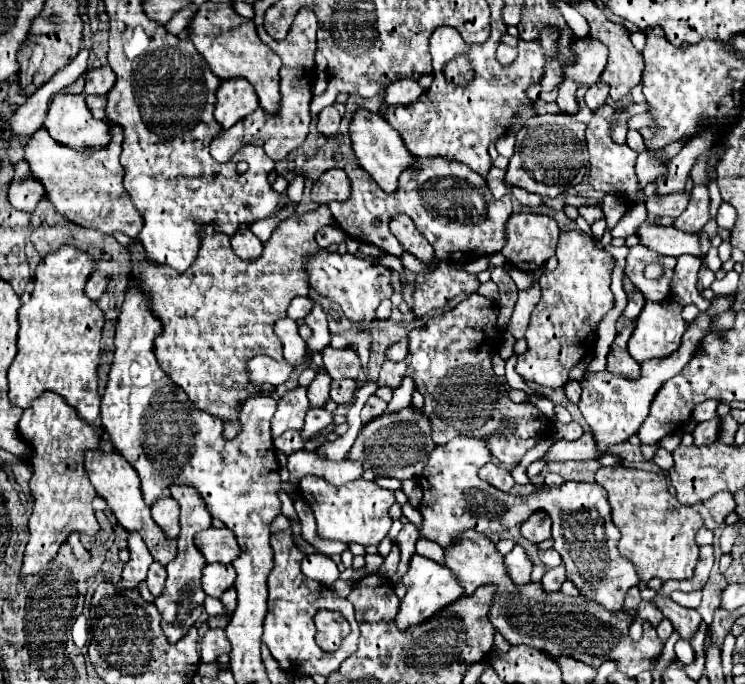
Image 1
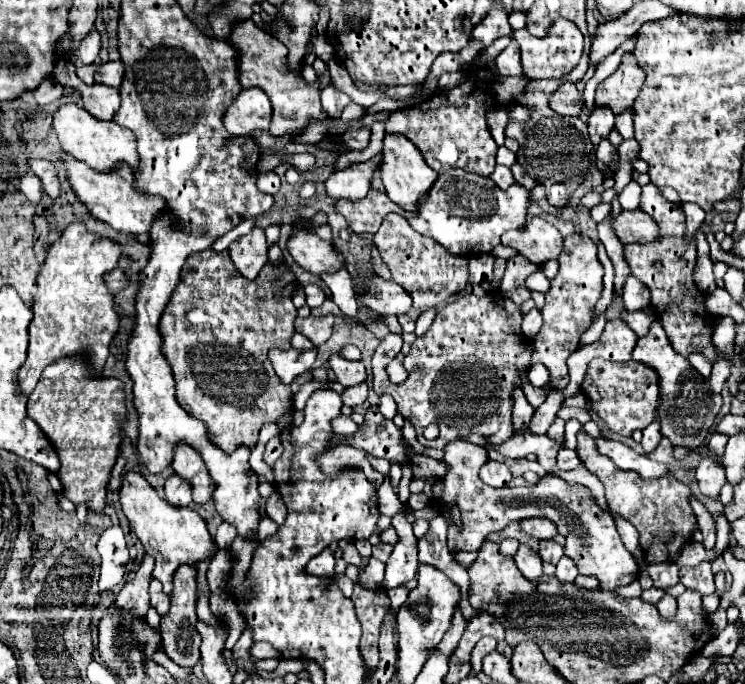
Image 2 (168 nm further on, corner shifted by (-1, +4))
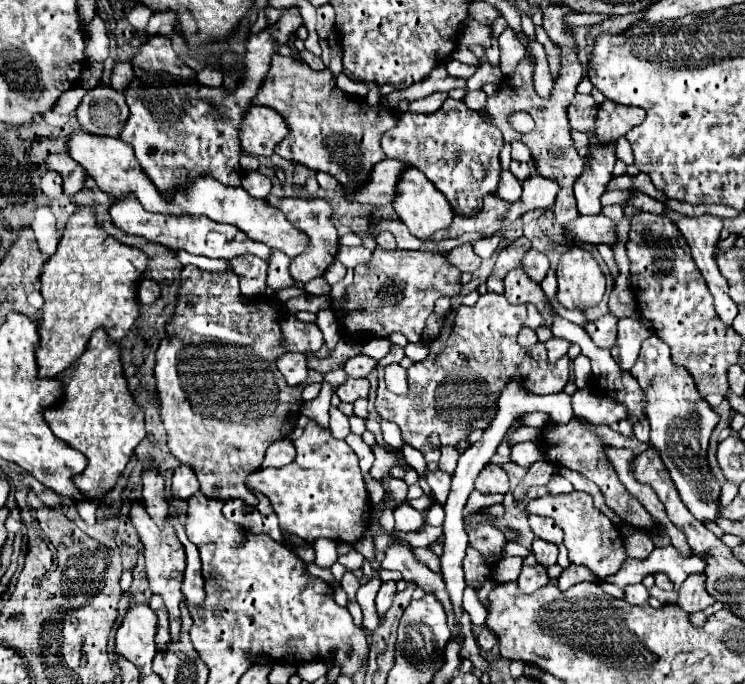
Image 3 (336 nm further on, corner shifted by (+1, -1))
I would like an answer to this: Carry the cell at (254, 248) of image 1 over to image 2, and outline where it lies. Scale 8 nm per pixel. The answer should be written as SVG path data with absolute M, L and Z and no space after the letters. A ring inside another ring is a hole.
M253 228L249 234L231 242L229 256L231 256L233 264L237 266L237 270L245 278L255 278L267 262L265 230L263 228Z

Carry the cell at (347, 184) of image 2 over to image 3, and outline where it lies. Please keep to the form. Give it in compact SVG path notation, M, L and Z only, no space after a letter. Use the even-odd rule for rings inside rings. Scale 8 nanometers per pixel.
M385 159L375 165L375 171L371 173L371 183L363 187L363 191L345 191L347 199L357 201L357 203L369 203L369 205L387 205L393 203L397 195L397 183L401 179L401 173L409 165L399 161L399 159Z

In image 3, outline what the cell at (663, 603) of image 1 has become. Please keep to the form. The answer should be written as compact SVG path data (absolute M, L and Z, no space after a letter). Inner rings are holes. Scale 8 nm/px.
M637 583L637 585L627 585L625 587L625 597L627 603L645 603L649 599L649 593L645 589L645 585Z

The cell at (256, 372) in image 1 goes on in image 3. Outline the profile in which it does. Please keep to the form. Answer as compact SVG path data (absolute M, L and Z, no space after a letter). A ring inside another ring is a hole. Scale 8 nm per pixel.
M283 353L277 359L277 367L289 385L301 385L307 377L307 355L305 353Z

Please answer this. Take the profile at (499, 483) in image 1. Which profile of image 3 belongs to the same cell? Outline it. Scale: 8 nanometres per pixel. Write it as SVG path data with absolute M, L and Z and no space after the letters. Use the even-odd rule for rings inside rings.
M487 465L483 469L483 475L475 481L475 489L481 493L501 493L505 495L509 491L509 477L499 465Z

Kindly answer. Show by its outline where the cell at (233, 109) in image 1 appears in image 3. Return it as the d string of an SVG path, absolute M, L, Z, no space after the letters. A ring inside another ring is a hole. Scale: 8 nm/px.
M251 105L241 127L241 147L251 155L271 157L287 133L289 127L277 111Z

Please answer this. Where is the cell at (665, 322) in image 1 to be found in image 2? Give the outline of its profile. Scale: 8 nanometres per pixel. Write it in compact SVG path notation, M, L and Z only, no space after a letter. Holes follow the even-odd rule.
M655 320L649 332L637 340L637 346L633 350L633 360L653 366L659 374L661 402L657 418L661 424L661 434L667 436L673 446L677 444L689 448L699 446L707 438L709 428L715 424L715 418L721 408L721 394L713 394L705 378L687 362L687 358L673 350L659 320Z

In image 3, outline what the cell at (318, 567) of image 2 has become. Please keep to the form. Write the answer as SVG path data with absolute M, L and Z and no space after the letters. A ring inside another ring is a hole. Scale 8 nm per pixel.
M317 537L313 541L313 549L315 549L315 563L319 567L331 567L337 561L337 543L333 539Z

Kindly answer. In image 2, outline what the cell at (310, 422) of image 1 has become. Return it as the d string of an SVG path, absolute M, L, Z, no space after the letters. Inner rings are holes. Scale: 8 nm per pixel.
M341 414L341 418L339 416L333 418L331 424L333 424L333 430L339 434L355 434L357 432L357 424L349 416L343 416L343 414Z

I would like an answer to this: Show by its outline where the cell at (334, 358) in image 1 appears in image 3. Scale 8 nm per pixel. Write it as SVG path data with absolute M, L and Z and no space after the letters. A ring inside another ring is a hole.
M351 377L351 379L347 379L345 385L337 387L335 393L339 395L341 401L345 401L345 403L355 403L357 399L367 397L367 393L369 393L369 381L367 381L367 379L353 379L353 377Z

